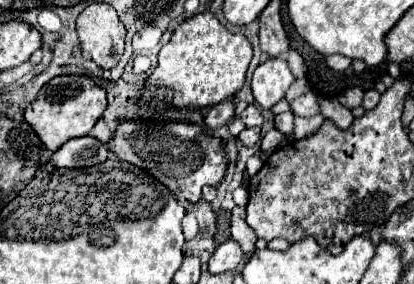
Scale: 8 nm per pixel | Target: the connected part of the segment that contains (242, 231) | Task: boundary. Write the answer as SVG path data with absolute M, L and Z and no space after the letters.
M241 206L233 208L233 216L231 216L231 240L235 240L243 248L245 258L253 256L257 236L247 226L247 222L245 222L245 208L241 208Z

